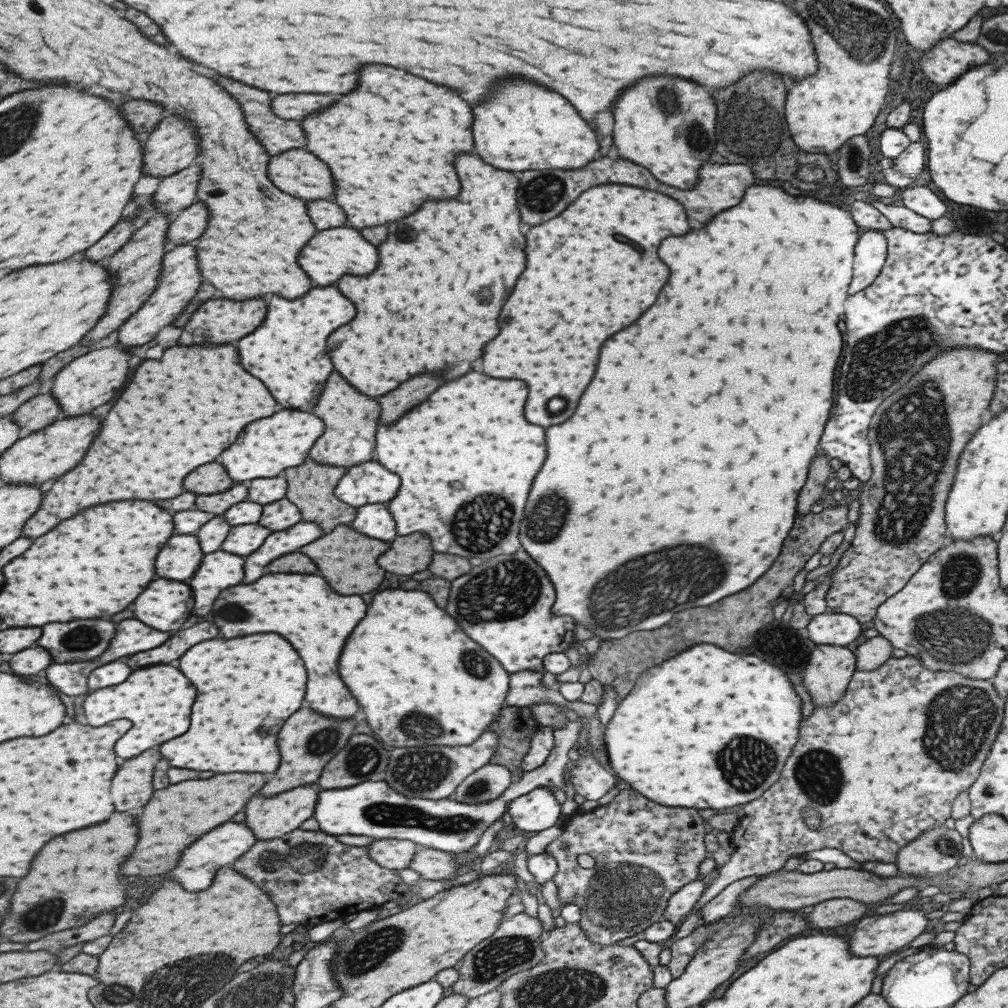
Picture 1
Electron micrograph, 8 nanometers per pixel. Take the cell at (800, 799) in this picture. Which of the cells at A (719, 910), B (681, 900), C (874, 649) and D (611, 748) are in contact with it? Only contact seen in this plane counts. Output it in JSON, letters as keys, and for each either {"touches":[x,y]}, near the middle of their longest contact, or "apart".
{"A":{"touches":[726,885]},"B":{"touches":[696,901]},"C":{"touches":[873,669]},"D":{"touches":[781,767]}}

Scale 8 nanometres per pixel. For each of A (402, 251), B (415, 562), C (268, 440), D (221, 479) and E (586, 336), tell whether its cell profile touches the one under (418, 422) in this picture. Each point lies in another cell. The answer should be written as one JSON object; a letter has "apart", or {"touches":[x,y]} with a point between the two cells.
{"A":{"touches":[458,376]},"B":{"touches":[422,533]},"C":"apart","D":"apart","E":{"touches":[525,397]}}

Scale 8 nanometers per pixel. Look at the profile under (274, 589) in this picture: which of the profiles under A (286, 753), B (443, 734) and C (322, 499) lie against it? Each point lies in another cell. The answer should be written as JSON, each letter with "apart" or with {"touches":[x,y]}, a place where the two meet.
{"A":{"touches":[326,715]},"B":{"touches":[338,658]},"C":"apart"}

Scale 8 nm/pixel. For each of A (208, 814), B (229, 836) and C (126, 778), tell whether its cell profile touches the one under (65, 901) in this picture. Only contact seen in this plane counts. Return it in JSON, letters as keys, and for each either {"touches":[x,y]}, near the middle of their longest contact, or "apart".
{"A":{"touches":[133,847]},"B":"apart","C":{"touches":[123,811]}}

